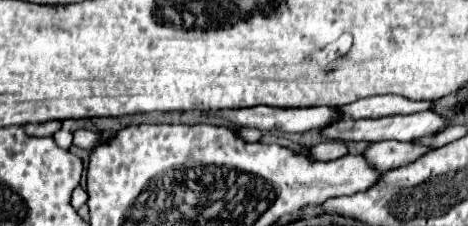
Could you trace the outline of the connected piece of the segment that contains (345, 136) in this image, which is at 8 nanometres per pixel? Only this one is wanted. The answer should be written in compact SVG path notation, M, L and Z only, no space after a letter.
M421 111L421 113L411 113L411 115L393 115L393 117L381 117L381 119L343 119L343 121L335 121L323 129L319 129L319 133L327 139L333 141L385 141L385 139L395 139L395 141L411 141L423 135L433 135L439 129L443 129L447 125L447 121L443 117L439 117L433 111Z

